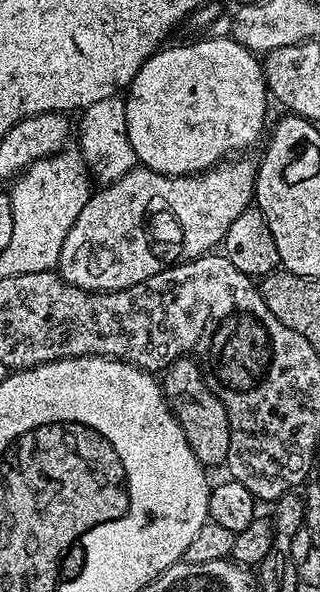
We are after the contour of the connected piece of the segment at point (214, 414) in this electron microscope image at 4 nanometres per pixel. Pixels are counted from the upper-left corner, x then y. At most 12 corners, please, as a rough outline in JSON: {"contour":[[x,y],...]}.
{"contour":[[203,368],[161,372],[170,412],[203,467],[223,466],[230,422]]}

